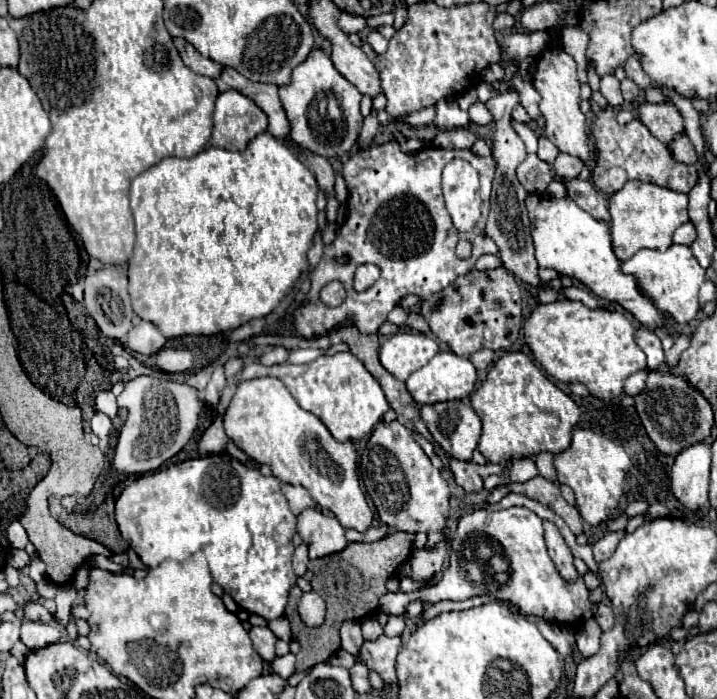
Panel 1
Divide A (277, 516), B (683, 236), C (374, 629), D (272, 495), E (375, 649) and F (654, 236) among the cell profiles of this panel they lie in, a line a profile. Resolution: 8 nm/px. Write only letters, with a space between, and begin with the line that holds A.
A D
B
C
E
F

